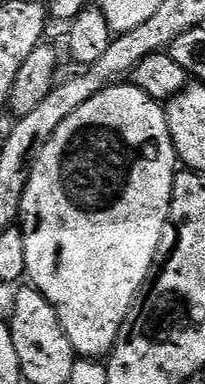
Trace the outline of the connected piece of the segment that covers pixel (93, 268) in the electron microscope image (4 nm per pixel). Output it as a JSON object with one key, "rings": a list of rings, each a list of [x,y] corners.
{"rings":[[[124,85],[107,86],[98,96],[86,100],[82,108],[66,116],[58,124],[58,132],[42,148],[28,177],[27,197],[36,198],[36,218],[40,221],[36,235],[30,238],[28,264],[40,273],[39,285],[66,319],[72,342],[84,356],[104,356],[115,347],[142,291],[153,277],[156,253],[168,217],[174,214],[178,153],[168,110],[160,107],[163,105],[143,87]]]}

